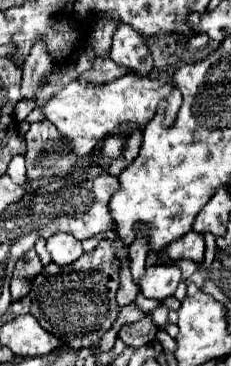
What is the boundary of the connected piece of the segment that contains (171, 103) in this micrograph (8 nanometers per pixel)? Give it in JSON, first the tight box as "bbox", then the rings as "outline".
{"bbox":[40,73,182,157],"outline":[[[128,73],[124,77],[118,77],[116,81],[104,83],[104,85],[82,85],[80,81],[72,81],[64,85],[52,99],[44,101],[40,107],[46,119],[50,119],[56,129],[68,137],[74,153],[78,157],[86,157],[96,151],[96,147],[102,145],[102,141],[112,135],[122,123],[138,123],[146,125],[154,113],[158,101],[166,99],[166,125],[170,125],[182,105],[180,91],[176,91],[170,83],[160,83],[148,77],[140,77],[136,73]]]}

